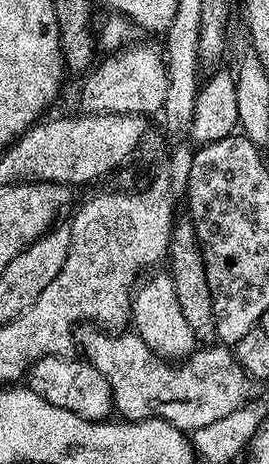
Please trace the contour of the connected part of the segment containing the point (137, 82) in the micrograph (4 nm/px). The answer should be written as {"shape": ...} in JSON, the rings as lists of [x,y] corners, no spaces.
{"shape":[[[131,43],[115,52],[102,66],[91,68],[81,78],[82,109],[86,115],[94,113],[156,114],[163,108],[169,79],[163,54],[150,45]]]}

